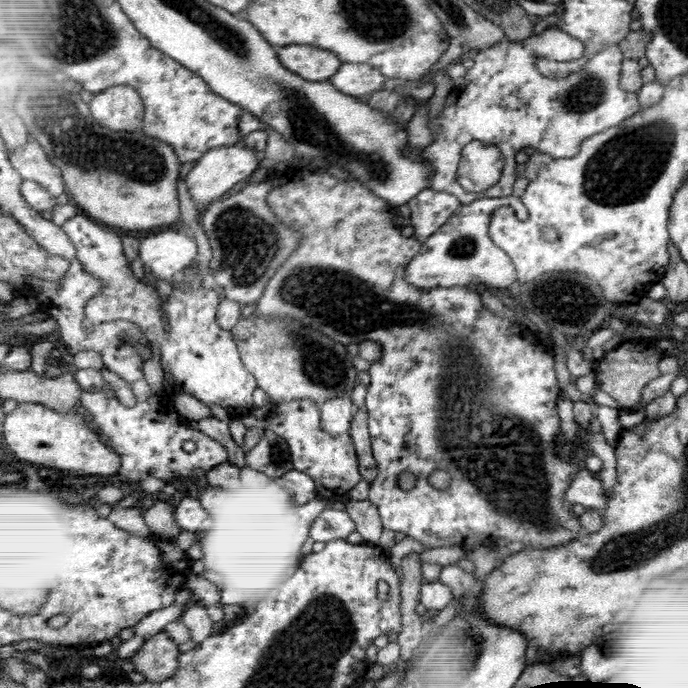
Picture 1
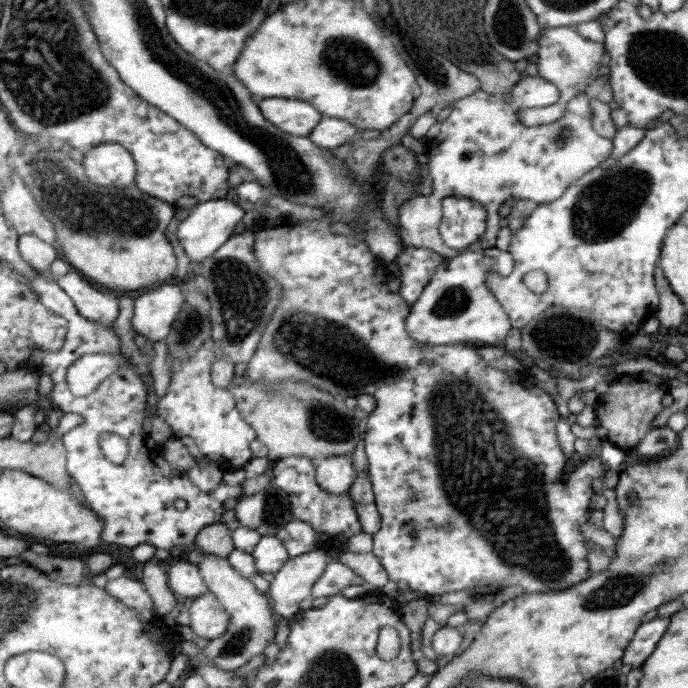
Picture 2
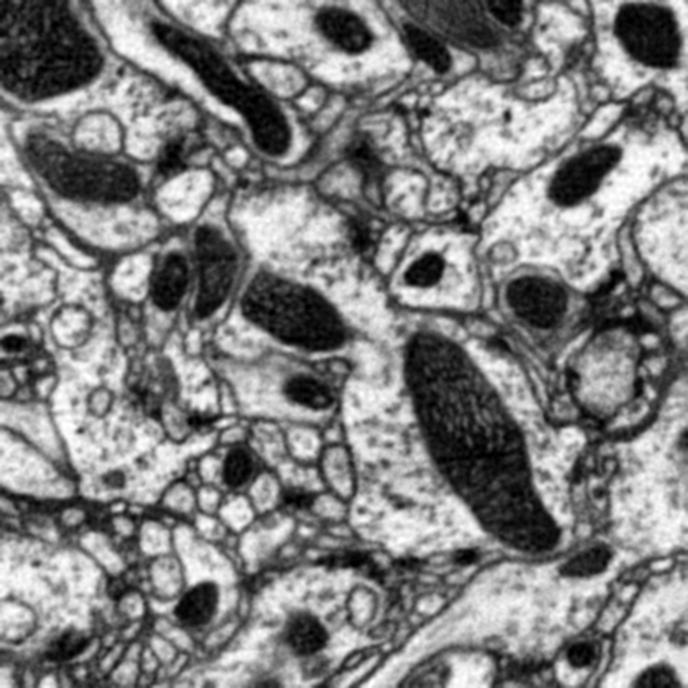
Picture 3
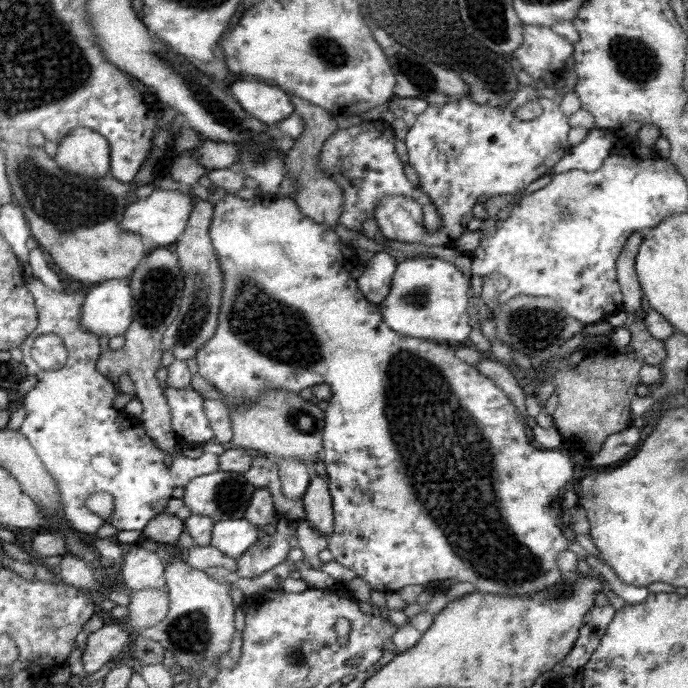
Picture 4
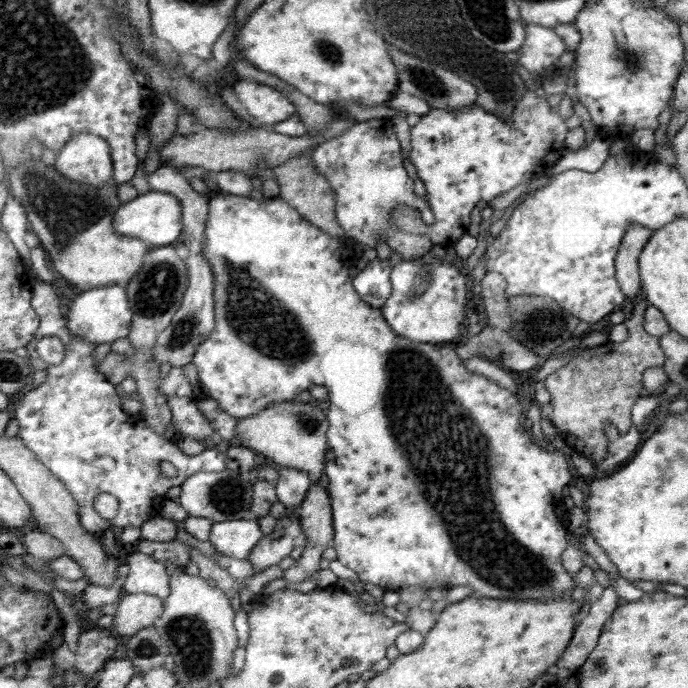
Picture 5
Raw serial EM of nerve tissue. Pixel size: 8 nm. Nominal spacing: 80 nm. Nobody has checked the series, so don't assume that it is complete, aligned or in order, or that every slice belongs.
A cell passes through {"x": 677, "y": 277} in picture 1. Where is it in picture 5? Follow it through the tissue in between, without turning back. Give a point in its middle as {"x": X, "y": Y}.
{"x": 633, "y": 241}

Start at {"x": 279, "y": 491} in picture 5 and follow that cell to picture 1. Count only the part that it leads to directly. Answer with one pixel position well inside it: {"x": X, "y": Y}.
{"x": 335, "y": 416}

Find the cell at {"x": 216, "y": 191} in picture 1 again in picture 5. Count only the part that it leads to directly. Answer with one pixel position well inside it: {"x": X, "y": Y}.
{"x": 154, "y": 217}

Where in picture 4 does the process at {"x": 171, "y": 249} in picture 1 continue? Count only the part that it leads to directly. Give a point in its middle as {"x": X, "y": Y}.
{"x": 107, "y": 311}

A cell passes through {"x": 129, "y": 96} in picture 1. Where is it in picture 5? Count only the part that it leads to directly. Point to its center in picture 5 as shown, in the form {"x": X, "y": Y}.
{"x": 85, "y": 159}

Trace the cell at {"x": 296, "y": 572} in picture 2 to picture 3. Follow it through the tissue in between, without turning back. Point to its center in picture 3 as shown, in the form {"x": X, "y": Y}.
{"x": 266, "y": 536}

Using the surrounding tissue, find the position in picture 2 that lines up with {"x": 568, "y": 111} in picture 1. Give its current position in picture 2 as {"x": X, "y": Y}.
{"x": 545, "y": 155}

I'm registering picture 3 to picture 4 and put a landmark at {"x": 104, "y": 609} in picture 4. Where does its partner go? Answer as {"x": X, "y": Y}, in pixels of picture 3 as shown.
{"x": 118, "y": 581}

